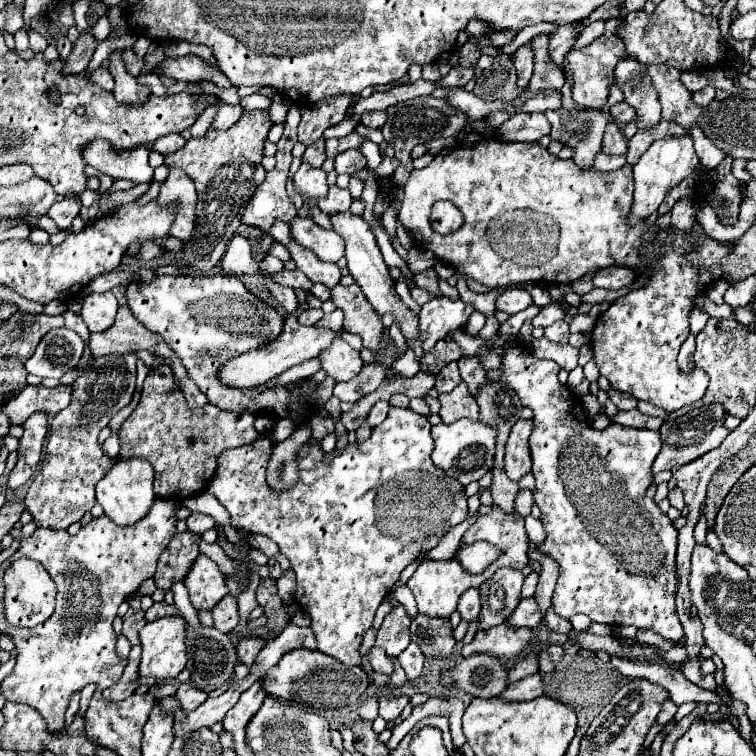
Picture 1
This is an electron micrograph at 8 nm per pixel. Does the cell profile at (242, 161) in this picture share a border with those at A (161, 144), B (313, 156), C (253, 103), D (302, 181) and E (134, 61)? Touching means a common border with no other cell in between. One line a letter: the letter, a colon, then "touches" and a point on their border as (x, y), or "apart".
A: touches (177, 150)
B: apart
C: touches (257, 108)
D: apart
E: apart

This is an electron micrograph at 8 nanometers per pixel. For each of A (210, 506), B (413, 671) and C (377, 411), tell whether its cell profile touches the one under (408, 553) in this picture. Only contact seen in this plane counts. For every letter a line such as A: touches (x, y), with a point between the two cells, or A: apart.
A: touches (224, 507)
B: apart
C: touches (383, 419)

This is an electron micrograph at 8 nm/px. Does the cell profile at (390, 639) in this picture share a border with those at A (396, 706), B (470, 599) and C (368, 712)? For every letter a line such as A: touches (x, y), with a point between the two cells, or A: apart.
A: apart
B: apart
C: apart

